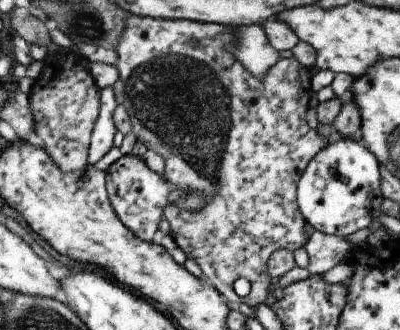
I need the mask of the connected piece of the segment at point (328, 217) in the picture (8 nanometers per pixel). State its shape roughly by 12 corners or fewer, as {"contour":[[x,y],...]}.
{"contour":[[328,144],[297,183],[316,231],[346,238],[382,215],[377,157]]}

